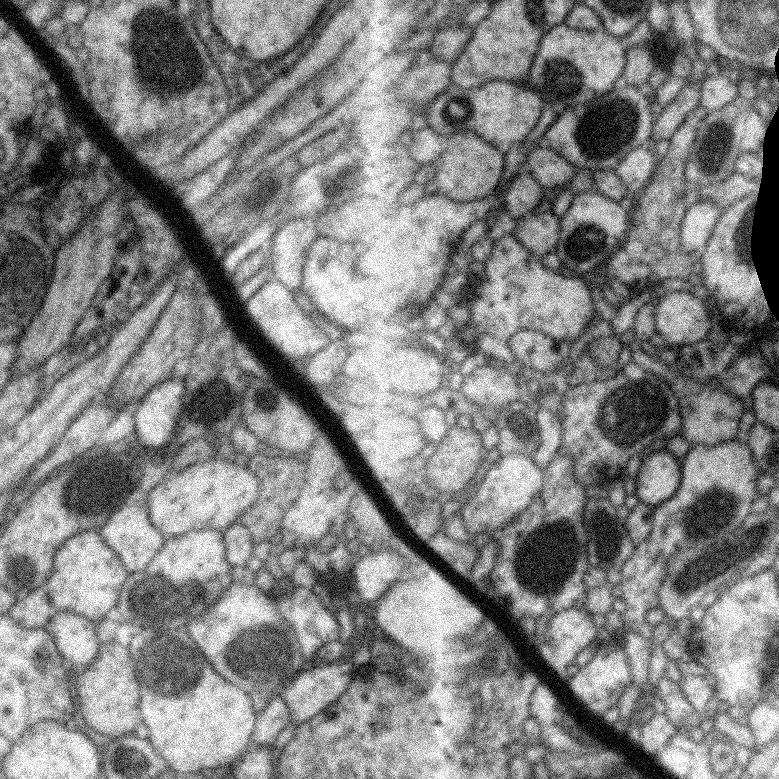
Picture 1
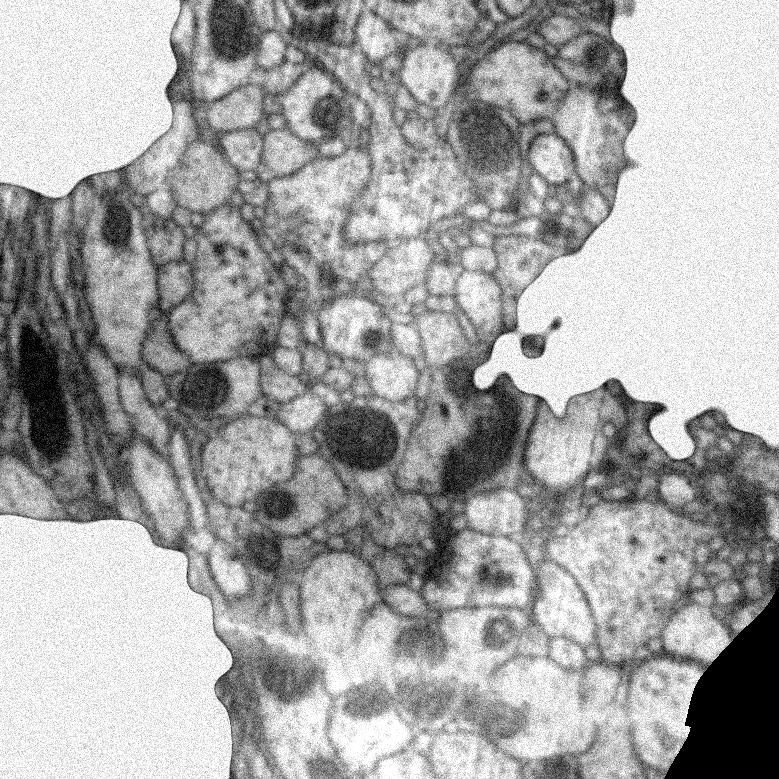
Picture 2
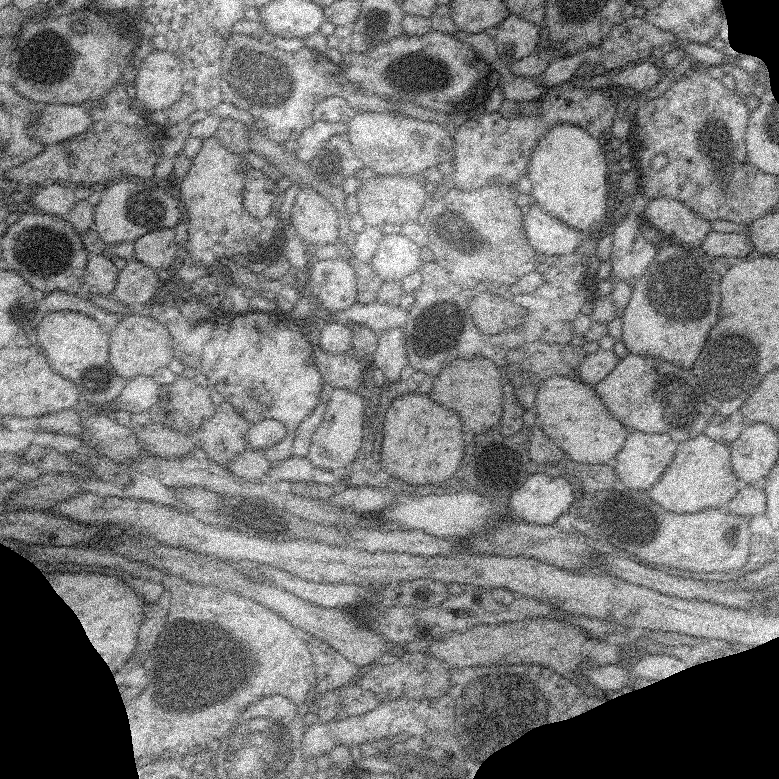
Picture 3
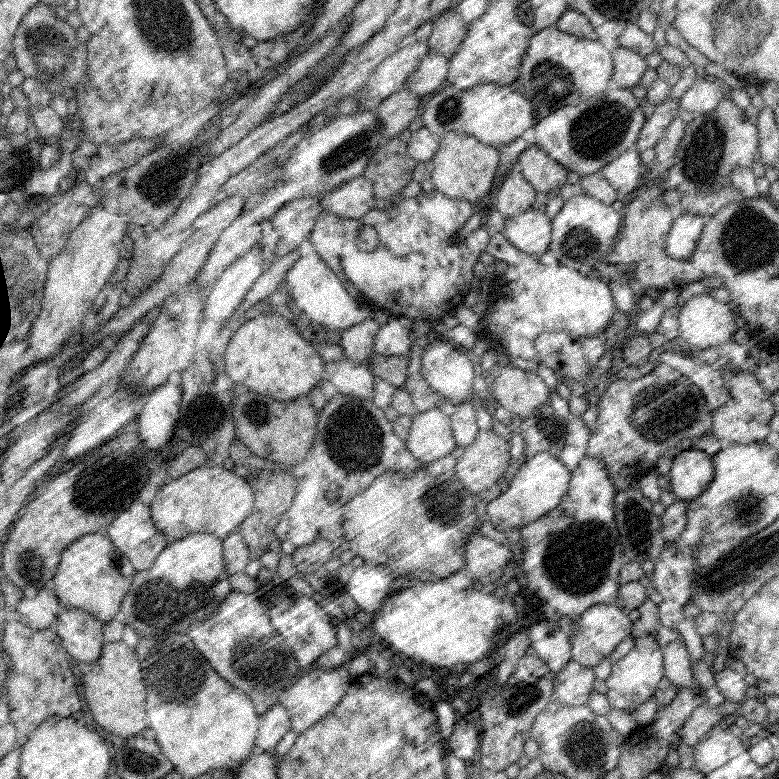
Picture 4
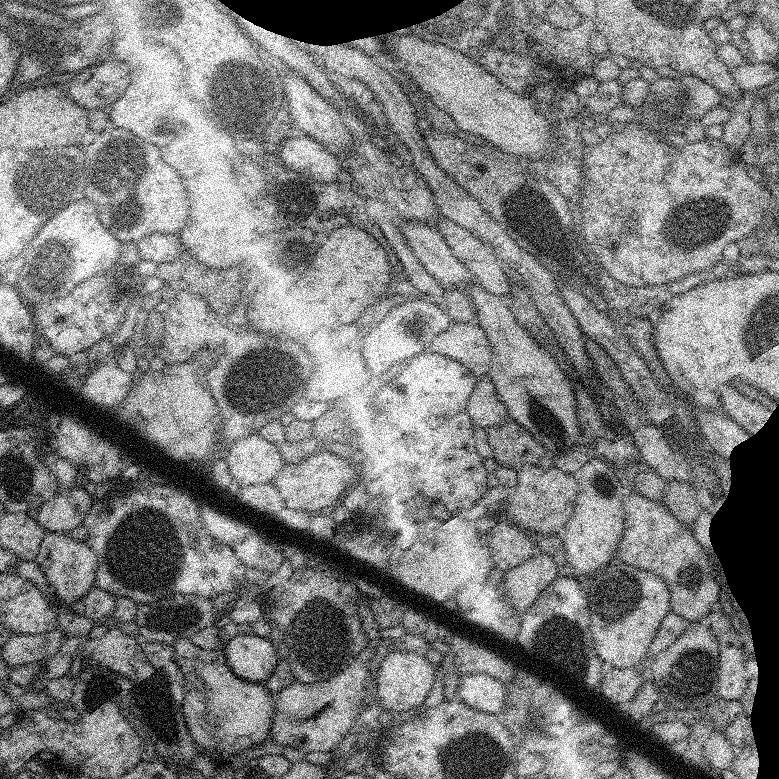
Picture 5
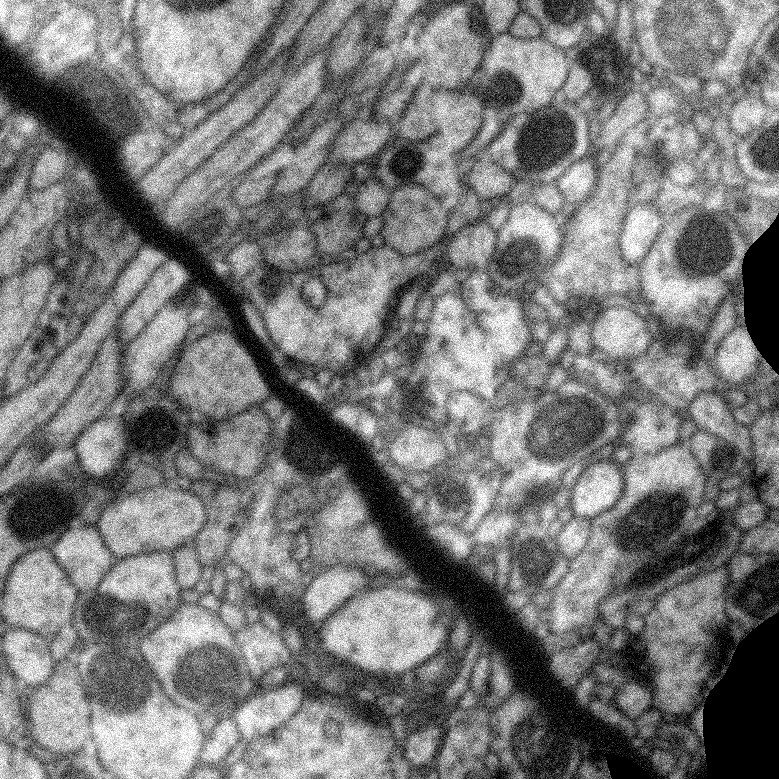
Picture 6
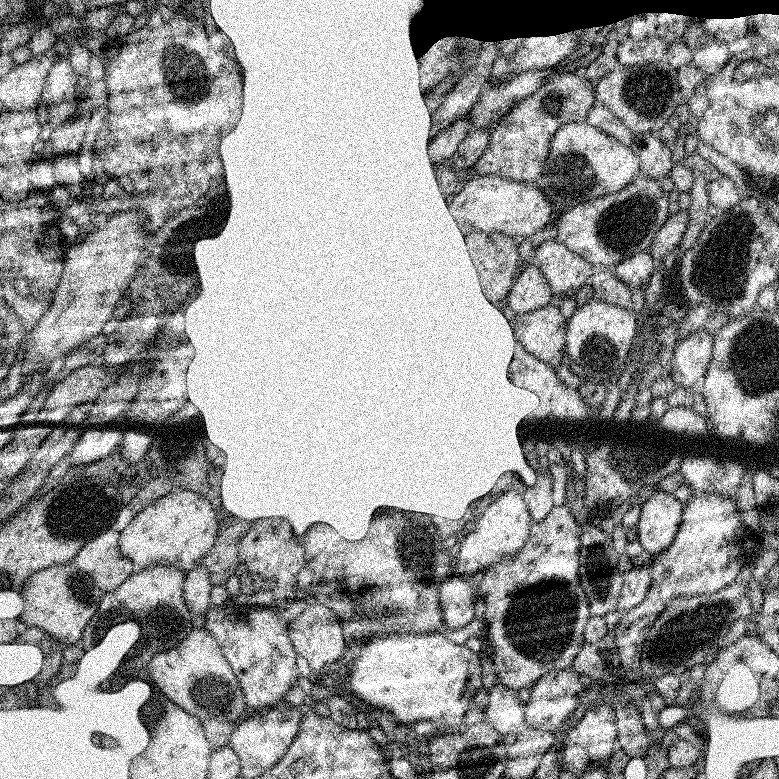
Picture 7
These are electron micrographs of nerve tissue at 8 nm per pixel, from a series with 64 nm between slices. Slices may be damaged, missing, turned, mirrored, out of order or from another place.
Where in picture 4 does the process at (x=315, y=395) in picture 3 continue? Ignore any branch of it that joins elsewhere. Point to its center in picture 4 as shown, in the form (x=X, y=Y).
(x=430, y=283)

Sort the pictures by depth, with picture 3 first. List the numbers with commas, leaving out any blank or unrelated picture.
3, 6, 1, 4, 5, 7, 2

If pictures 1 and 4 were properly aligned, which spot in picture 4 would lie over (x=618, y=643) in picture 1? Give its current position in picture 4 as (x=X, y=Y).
(x=654, y=636)

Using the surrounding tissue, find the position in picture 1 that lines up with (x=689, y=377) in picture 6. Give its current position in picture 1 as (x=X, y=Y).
(x=750, y=365)

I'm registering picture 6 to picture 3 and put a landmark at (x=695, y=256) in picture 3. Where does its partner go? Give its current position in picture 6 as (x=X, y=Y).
(x=231, y=707)

